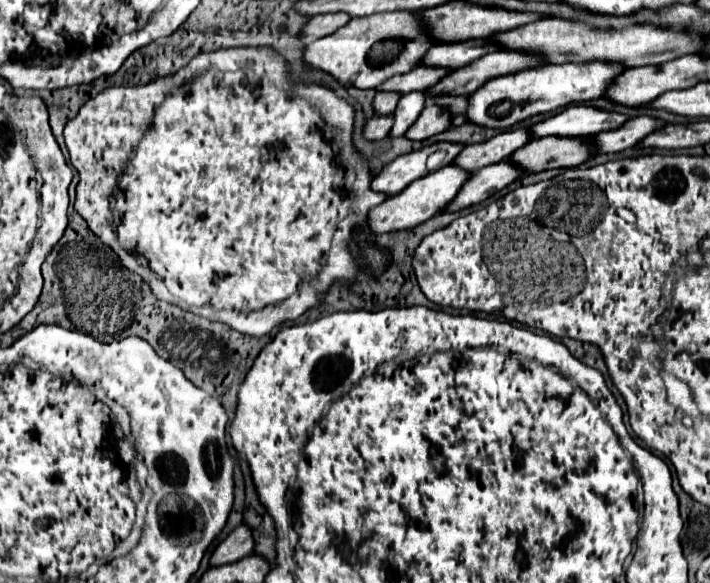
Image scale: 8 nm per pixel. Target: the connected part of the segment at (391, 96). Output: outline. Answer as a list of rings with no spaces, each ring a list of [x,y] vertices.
[[[378,92],[374,96],[374,102],[372,102],[372,108],[374,108],[374,114],[376,116],[384,116],[384,114],[392,114],[396,104],[400,100],[400,94],[396,92]]]

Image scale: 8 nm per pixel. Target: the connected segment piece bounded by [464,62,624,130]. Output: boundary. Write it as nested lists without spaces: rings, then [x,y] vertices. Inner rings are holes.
[[[588,62],[588,64],[548,64],[536,70],[520,70],[516,74],[496,76],[488,80],[484,86],[480,86],[474,94],[470,94],[468,110],[464,116],[468,122],[476,126],[508,130],[516,122],[522,122],[530,116],[548,114],[572,102],[582,104],[582,102],[600,98],[608,88],[608,84],[622,72],[624,68],[620,64]]]

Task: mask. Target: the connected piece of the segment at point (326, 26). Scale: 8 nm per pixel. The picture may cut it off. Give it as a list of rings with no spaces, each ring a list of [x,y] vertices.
[[[344,12],[318,14],[318,16],[312,16],[312,18],[304,24],[304,28],[300,30],[300,36],[306,38],[306,42],[314,42],[314,40],[324,38],[324,36],[332,34],[334,30],[342,28],[348,20],[350,20],[350,16],[344,14]]]

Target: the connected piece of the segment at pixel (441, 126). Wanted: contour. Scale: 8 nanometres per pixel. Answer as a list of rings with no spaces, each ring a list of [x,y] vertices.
[[[428,104],[420,112],[420,118],[406,132],[406,138],[408,140],[426,140],[426,138],[432,138],[448,130],[448,126],[450,126],[450,112],[436,104]]]

